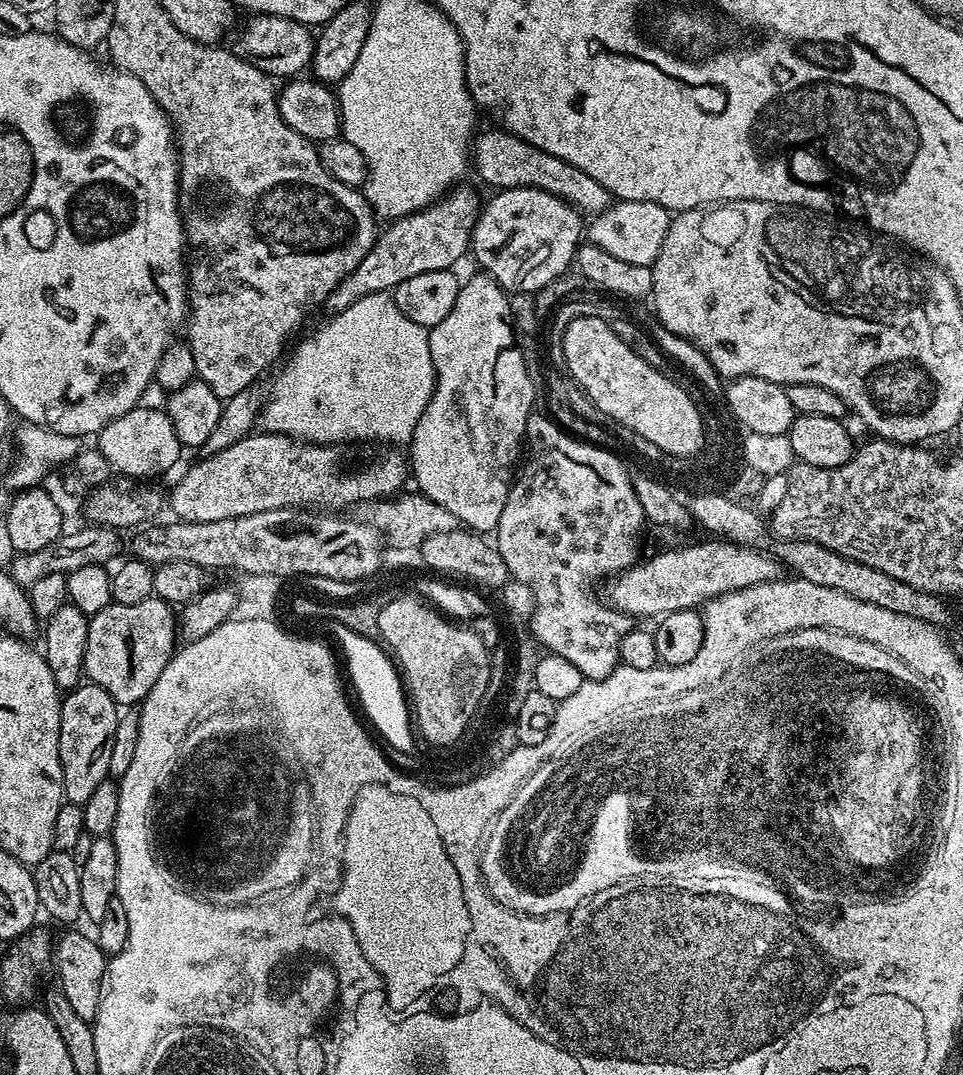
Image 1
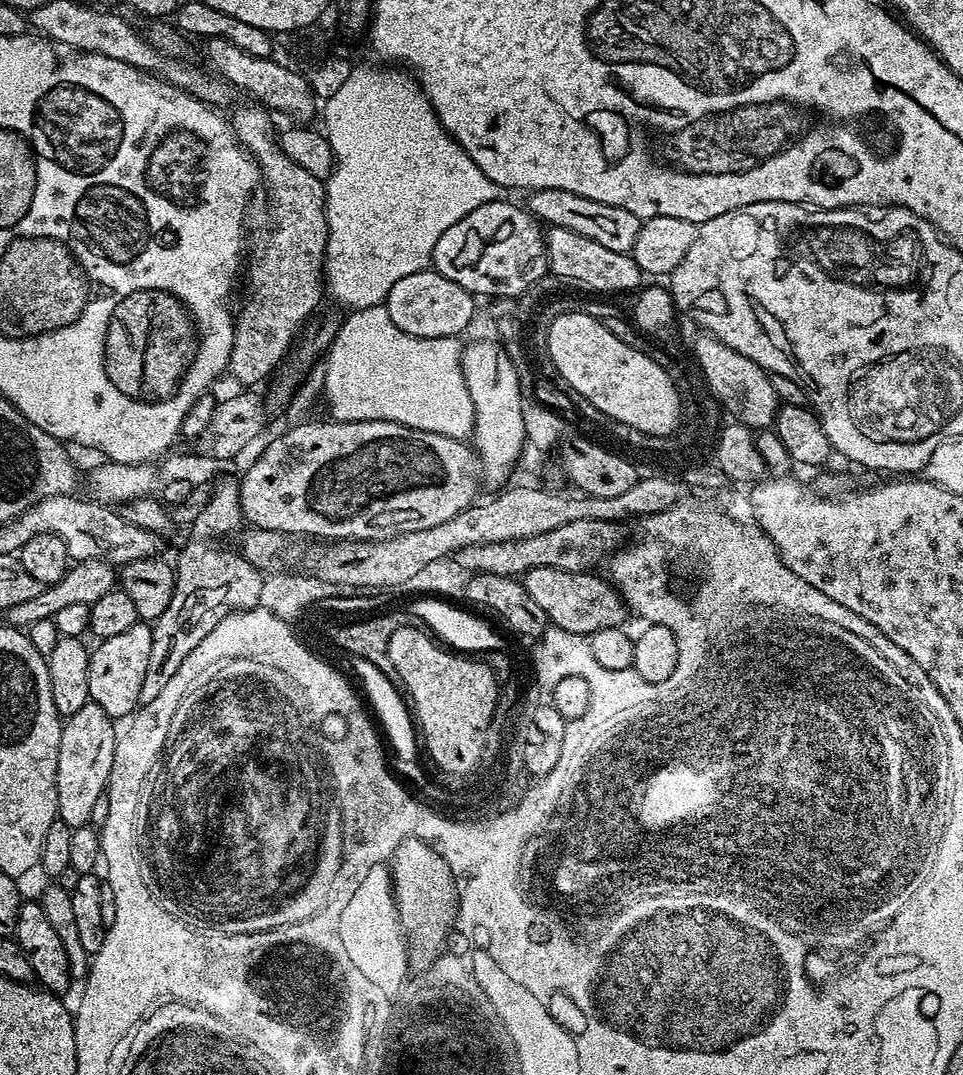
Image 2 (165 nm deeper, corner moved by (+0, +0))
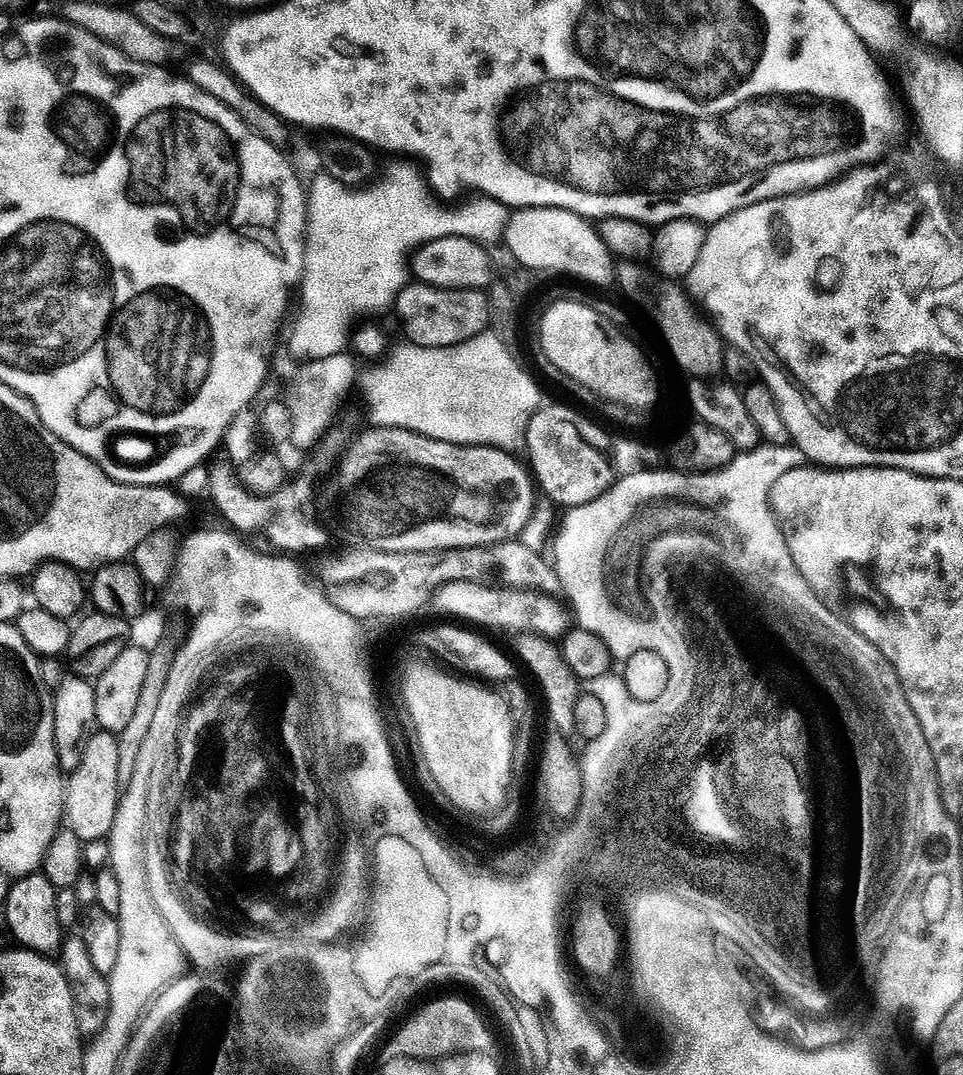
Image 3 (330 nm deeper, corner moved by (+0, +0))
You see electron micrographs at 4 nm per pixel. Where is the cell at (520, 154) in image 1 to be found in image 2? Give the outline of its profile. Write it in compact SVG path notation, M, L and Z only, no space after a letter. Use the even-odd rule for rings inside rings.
M538 190L528 192L527 211L531 212L541 225L548 228L574 230L574 234L582 234L582 238L590 238L607 246L610 250L631 253L634 242L638 242L638 230L641 221L630 210L622 210L618 206L606 206L606 202L594 202L594 198L582 198L582 194L570 194L570 190Z

